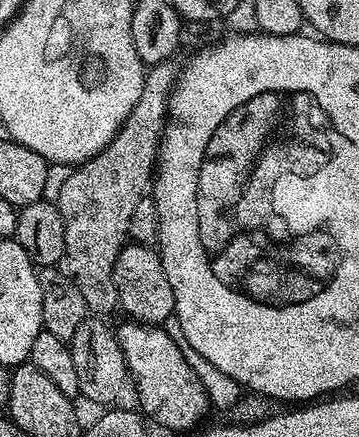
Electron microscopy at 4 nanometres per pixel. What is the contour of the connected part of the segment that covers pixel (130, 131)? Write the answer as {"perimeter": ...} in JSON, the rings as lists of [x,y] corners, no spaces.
{"perimeter":[[[171,61],[154,64],[144,74],[141,97],[113,141],[89,161],[78,164],[61,189],[57,206],[61,221],[65,221],[65,267],[85,297],[88,312],[99,317],[107,317],[111,310],[119,307],[113,269],[119,250],[129,239],[129,217],[133,217],[137,201],[144,199],[153,183],[159,142],[167,125],[167,102],[177,78],[177,67],[173,64]]]}

